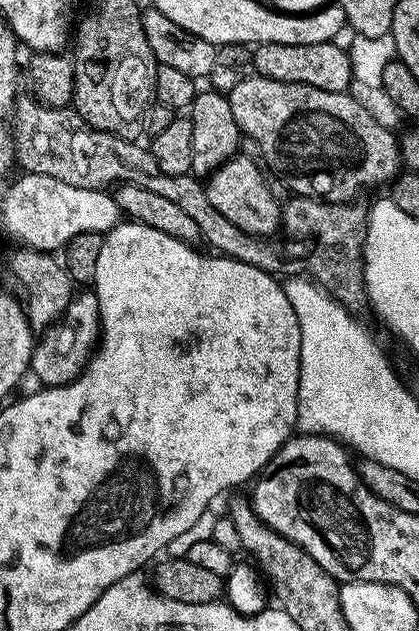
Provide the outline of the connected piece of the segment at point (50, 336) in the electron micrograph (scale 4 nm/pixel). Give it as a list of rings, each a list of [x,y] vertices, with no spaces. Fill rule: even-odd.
[[[78,291],[67,306],[65,315],[45,329],[40,339],[34,343],[33,357],[29,363],[32,375],[37,375],[42,380],[40,383],[46,388],[69,384],[84,371],[100,339],[101,315],[97,309],[96,291]]]

